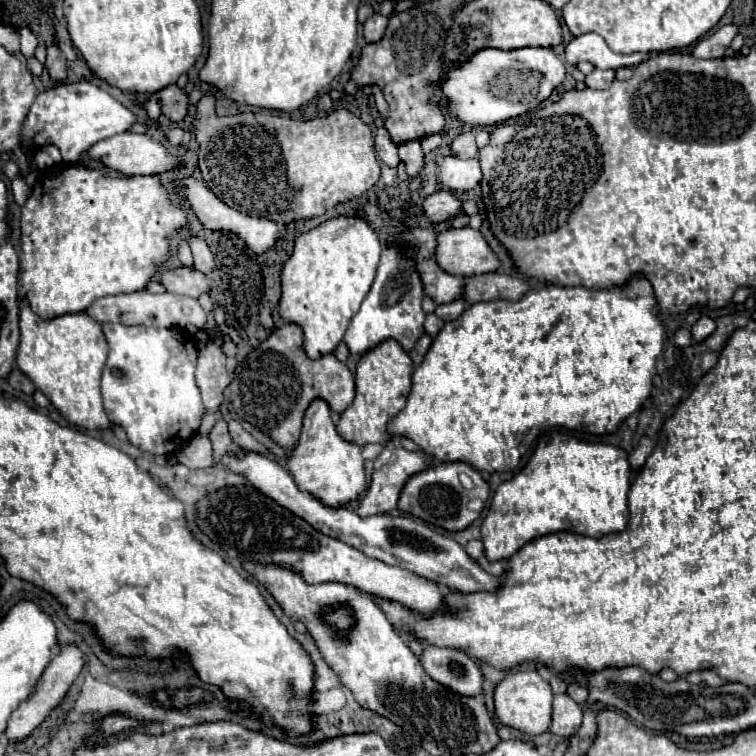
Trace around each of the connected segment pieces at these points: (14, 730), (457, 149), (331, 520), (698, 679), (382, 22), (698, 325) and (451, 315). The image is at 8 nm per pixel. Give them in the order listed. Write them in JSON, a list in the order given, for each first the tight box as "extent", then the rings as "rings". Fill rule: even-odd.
[{"extent":[5,644,85,742],"rings":[[[67,644],[67,646],[61,646],[61,648],[59,648],[57,656],[53,656],[53,660],[49,662],[49,666],[45,668],[43,676],[39,678],[39,682],[37,682],[37,686],[33,688],[33,692],[29,694],[29,698],[27,698],[25,702],[21,702],[21,706],[11,714],[9,724],[7,724],[7,730],[5,730],[5,736],[7,736],[9,742],[19,742],[19,740],[27,738],[29,734],[33,734],[33,730],[39,728],[39,724],[51,714],[51,710],[57,708],[57,706],[63,702],[63,698],[65,698],[65,694],[69,692],[71,684],[73,684],[75,678],[79,676],[83,664],[85,664],[85,656],[83,656],[83,652],[79,650],[79,646]]]},{"extent":[451,132,479,158],"rings":[[[473,132],[459,134],[451,144],[451,154],[459,156],[459,158],[475,158],[477,152],[479,150],[475,146],[475,134]]]},{"extent":[221,450,499,594],"rings":[[[231,450],[229,454],[223,456],[221,462],[231,472],[243,474],[265,496],[279,502],[287,510],[293,510],[293,514],[305,518],[305,522],[309,522],[315,530],[319,530],[331,538],[337,538],[345,544],[361,550],[363,554],[367,554],[371,558],[377,558],[385,564],[401,566],[405,570],[413,570],[415,574],[421,574],[423,578],[429,578],[441,586],[447,586],[449,590],[457,590],[463,594],[479,592],[479,590],[491,592],[491,590],[497,590],[497,586],[499,586],[499,580],[495,576],[487,574],[461,548],[461,544],[457,544],[449,536],[443,536],[443,534],[431,530],[425,522],[419,522],[409,516],[391,516],[391,514],[377,514],[377,516],[361,518],[355,514],[355,510],[351,506],[339,506],[339,508],[325,506],[313,494],[299,490],[295,480],[291,478],[291,474],[281,464],[277,464],[275,460],[271,460],[263,454],[257,454],[257,452],[247,452],[245,458],[237,458],[235,452]]]},{"extent":[687,670,725,686],"rings":[[[713,670],[691,672],[691,674],[687,676],[687,680],[689,680],[689,682],[693,682],[693,684],[703,684],[703,686],[723,686],[723,684],[725,684],[725,680],[723,680],[723,678],[719,678]]]},{"extent":[363,14,389,42],"rings":[[[373,14],[371,18],[367,18],[365,24],[363,24],[365,40],[367,42],[379,42],[383,38],[383,32],[385,32],[387,24],[389,24],[389,18],[381,16],[381,14]]]},{"extent":[691,316,715,342],"rings":[[[701,316],[693,326],[691,326],[691,334],[695,342],[703,342],[709,334],[713,334],[715,330],[715,322],[709,316]]]},{"extent":[435,300,465,322],"rings":[[[455,300],[455,302],[449,302],[449,304],[439,304],[435,314],[445,320],[445,322],[451,322],[451,320],[457,320],[461,316],[461,312],[465,310],[465,300]]]}]

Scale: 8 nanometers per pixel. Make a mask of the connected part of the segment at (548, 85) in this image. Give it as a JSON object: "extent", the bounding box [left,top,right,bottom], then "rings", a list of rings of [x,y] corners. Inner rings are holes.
{"extent":[439,48,565,126],"rings":[[[517,48],[517,50],[477,50],[473,58],[465,58],[461,66],[453,66],[441,78],[439,90],[463,124],[495,126],[511,118],[523,116],[537,108],[563,82],[565,64],[551,48]]]}

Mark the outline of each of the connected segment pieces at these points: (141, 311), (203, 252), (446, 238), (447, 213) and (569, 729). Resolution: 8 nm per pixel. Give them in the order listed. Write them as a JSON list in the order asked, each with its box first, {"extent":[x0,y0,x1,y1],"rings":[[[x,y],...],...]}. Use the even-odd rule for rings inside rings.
[{"extent":[87,290,207,336],"rings":[[[147,290],[99,298],[87,308],[87,314],[91,314],[101,324],[121,322],[121,324],[145,324],[145,326],[163,326],[163,328],[185,328],[183,332],[187,332],[189,336],[193,336],[197,330],[203,330],[207,322],[207,314],[203,312],[199,300],[189,296],[177,296],[171,292],[151,294]]]},{"extent":[189,238,215,272],"rings":[[[191,238],[189,240],[189,246],[193,250],[193,258],[195,258],[195,270],[199,272],[211,272],[215,270],[215,260],[213,260],[213,254],[209,250],[209,246],[205,244],[205,240],[201,238]]]},{"extent":[437,226,501,276],"rings":[[[469,226],[461,230],[441,230],[437,234],[437,242],[437,264],[453,276],[495,272],[501,266],[501,260],[481,232]]]},{"extent":[423,190,463,224],"rings":[[[451,190],[433,192],[423,202],[423,212],[433,224],[447,222],[449,218],[453,218],[461,210],[463,210],[463,198],[459,192],[451,192]]]},{"extent":[549,694,583,738],"rings":[[[557,694],[553,698],[553,718],[551,718],[551,726],[549,726],[551,734],[569,738],[579,730],[581,720],[583,720],[583,712],[571,696]]]}]

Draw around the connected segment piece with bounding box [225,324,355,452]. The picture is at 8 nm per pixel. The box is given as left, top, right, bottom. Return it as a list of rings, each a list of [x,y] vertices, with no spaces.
[[[285,324],[277,330],[273,330],[265,342],[261,342],[243,362],[239,362],[233,382],[225,388],[225,398],[233,404],[235,412],[243,420],[255,424],[259,430],[267,432],[279,446],[283,446],[285,452],[291,452],[297,446],[297,440],[301,434],[301,420],[303,420],[303,414],[305,414],[307,406],[311,404],[311,400],[323,398],[329,402],[331,410],[335,414],[339,414],[355,398],[355,378],[353,378],[351,370],[343,362],[339,362],[333,352],[319,358],[319,360],[311,360],[303,350],[301,326],[299,324]]]

